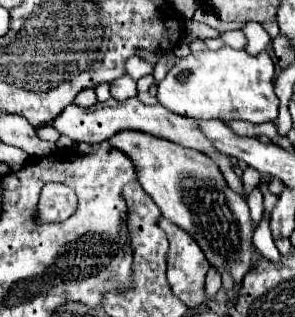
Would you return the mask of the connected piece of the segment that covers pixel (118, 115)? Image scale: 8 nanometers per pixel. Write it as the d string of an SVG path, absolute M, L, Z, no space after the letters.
M109 98L107 102L103 102L103 104L97 102L91 108L81 108L77 104L69 104L55 120L47 122L47 126L53 126L59 134L69 136L75 142L91 142L91 144L95 144L95 142L103 142L103 140L111 138L117 132L137 130L137 132L145 132L145 134L151 134L151 136L157 136L157 138L165 138L169 142L175 142L175 144L181 144L181 146L187 146L187 148L193 148L193 150L203 150L203 154L209 154L215 160L215 164L223 172L223 176L225 176L225 180L227 180L227 184L231 186L231 189L239 192L238 194L240 195L244 193L241 179L231 170L231 160L225 154L217 152L211 146L211 142L207 142L207 138L203 138L203 134L197 130L195 122L191 118L179 116L179 114L163 108L161 104L145 106L137 98L129 98L127 102L115 102L113 98Z

